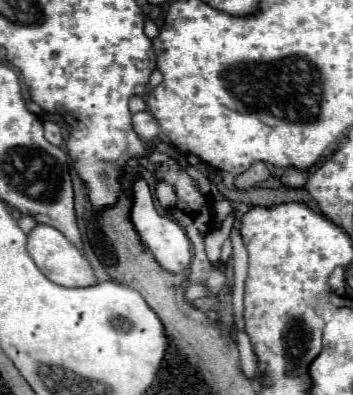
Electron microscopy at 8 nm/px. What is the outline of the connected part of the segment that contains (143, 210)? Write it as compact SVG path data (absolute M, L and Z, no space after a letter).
M142 176L134 180L132 188L134 188L134 192L132 192L130 220L136 226L136 232L140 234L140 242L144 242L144 246L148 246L148 250L152 250L156 262L160 262L160 268L164 268L166 272L186 270L190 266L190 262L192 262L192 242L188 240L184 228L176 220L170 220L170 218L156 212L150 186Z

